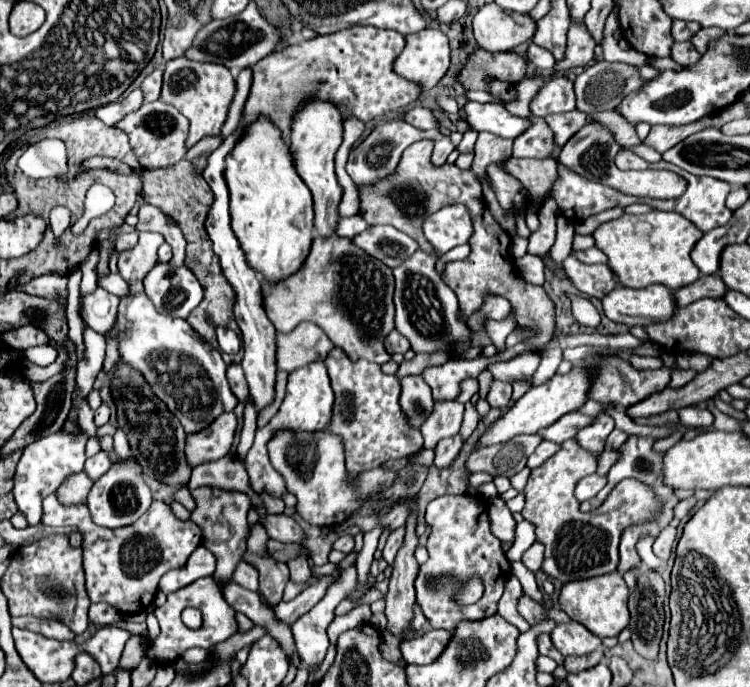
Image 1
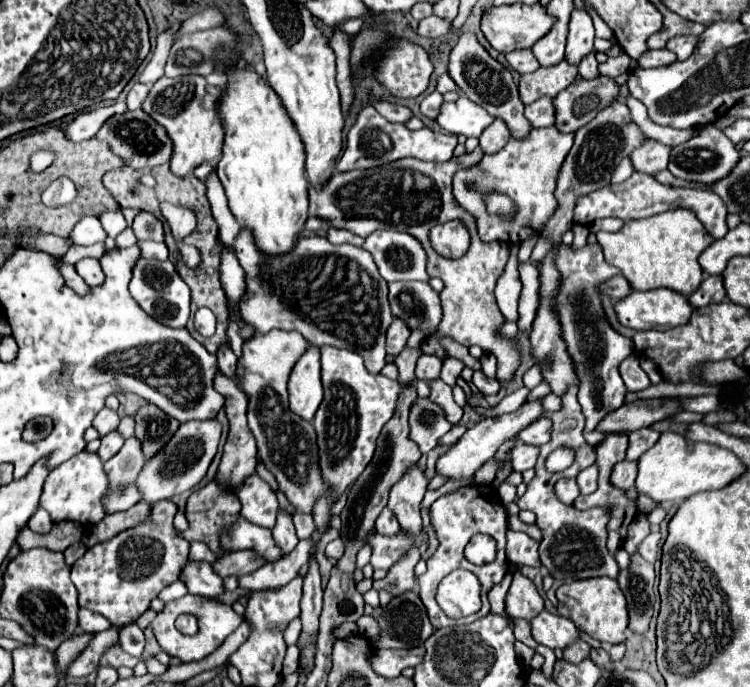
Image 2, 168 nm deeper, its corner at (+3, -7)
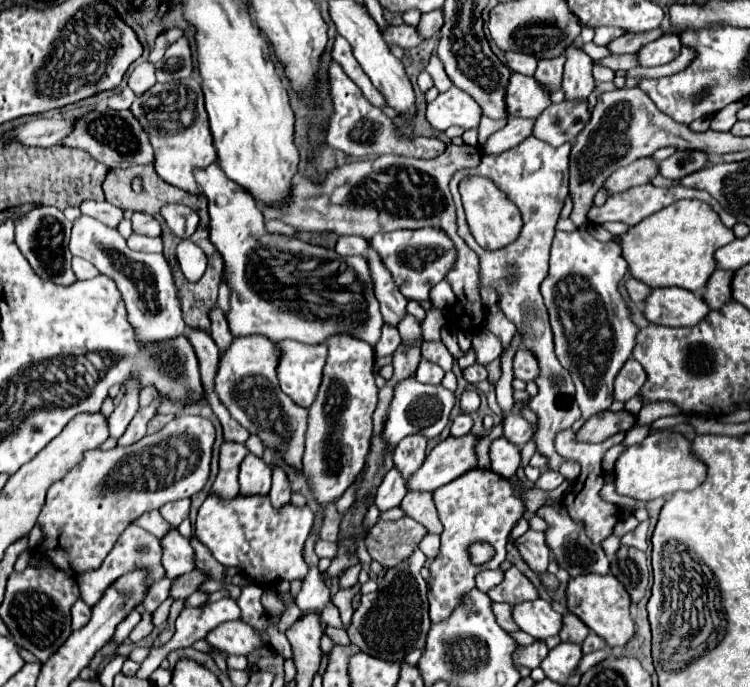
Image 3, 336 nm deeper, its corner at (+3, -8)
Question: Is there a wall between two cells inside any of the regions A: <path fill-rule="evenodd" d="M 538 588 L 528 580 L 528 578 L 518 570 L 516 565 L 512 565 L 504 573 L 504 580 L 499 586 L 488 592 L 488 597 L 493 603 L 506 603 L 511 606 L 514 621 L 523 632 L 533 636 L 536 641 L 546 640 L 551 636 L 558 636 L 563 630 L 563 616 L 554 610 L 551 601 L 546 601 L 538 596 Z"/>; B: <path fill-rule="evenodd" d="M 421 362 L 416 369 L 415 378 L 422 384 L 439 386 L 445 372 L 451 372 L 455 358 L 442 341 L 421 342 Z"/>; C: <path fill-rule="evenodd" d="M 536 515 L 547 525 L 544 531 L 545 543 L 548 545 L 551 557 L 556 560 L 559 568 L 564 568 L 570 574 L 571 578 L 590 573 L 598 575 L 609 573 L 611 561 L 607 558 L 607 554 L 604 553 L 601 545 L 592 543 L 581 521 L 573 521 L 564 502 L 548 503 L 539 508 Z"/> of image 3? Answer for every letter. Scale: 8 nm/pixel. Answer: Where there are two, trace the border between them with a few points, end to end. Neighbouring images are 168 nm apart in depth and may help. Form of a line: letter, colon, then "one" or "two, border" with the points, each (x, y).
A: two, border (539, 597), (525, 601), (511, 607)
B: two, border (421, 359), (432, 361), (444, 373)
C: one

